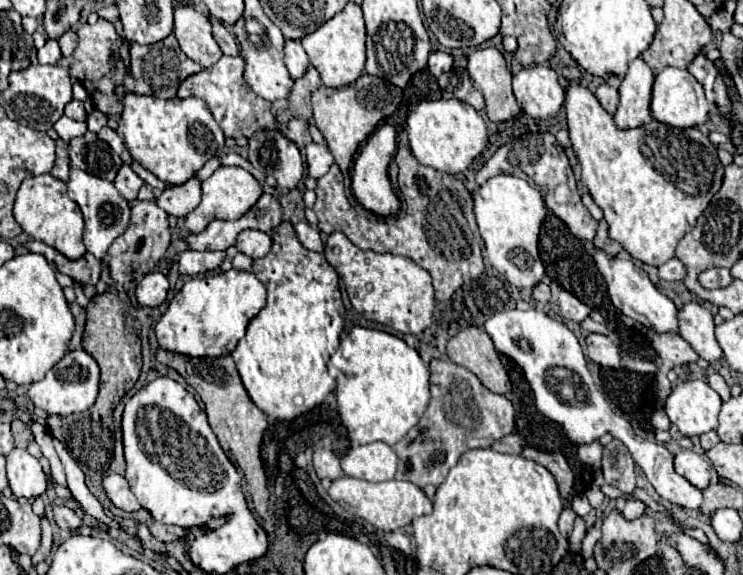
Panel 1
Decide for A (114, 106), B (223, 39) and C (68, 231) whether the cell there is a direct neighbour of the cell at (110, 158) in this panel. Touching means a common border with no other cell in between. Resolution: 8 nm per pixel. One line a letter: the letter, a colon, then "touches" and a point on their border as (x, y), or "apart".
A: apart
B: apart
C: apart

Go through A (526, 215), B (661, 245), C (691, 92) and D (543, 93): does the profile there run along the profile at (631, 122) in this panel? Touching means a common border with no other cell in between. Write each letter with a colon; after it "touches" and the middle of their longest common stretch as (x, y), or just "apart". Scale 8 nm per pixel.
A: apart
B: touches (628, 128)
C: touches (650, 98)
D: apart

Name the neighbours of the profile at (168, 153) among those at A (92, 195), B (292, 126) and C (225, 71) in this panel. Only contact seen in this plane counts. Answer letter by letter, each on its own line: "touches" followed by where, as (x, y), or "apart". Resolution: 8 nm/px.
A: apart
B: apart
C: touches (209, 110)

